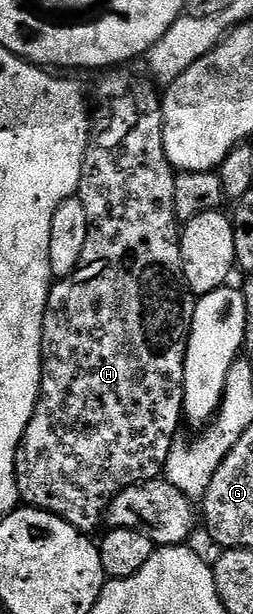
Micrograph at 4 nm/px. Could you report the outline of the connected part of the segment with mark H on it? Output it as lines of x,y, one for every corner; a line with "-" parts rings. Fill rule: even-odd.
117,68
106,73
106,78
97,86
97,110
95,106
91,114
93,135
90,137
89,147
85,150
81,183
77,189
83,209
87,211
87,244
83,248
77,271
54,281
49,291
41,333
41,394
37,397
35,412
27,424
25,435
21,438
21,449
17,451
17,488
20,497
24,501
26,498
30,507
48,510
50,514
67,520
82,532
93,532
93,529
103,522
115,494
138,486
140,482
152,482
162,477
165,461
178,437
177,429
183,426
185,409
183,372
189,329
193,323
195,296
185,285
185,273
181,267
179,223
173,211
175,171
163,148
162,95
156,90
158,87
152,77
144,73
136,74
129,69
133,68

